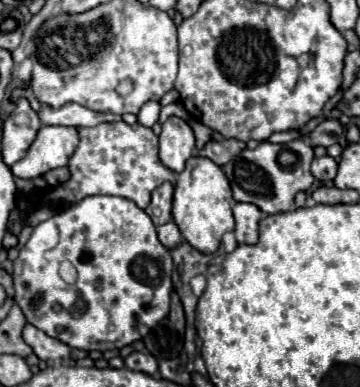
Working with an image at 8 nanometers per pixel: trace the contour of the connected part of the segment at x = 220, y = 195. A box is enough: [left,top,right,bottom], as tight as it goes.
[172,155,236,253]

